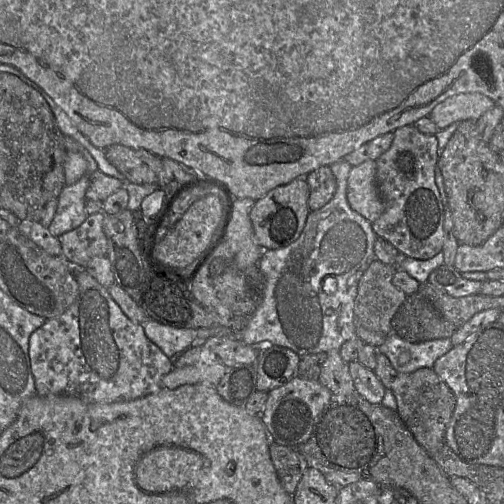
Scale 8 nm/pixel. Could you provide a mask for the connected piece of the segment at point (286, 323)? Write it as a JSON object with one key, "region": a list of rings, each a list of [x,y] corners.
{"region":[[[342,159],[338,162],[333,163],[329,167],[335,176],[337,184],[336,192],[332,199],[320,209],[309,212],[305,226],[300,236],[294,242],[282,248],[263,250],[260,260],[258,262],[258,268],[262,272],[265,279],[264,295],[259,307],[256,309],[253,315],[249,317],[247,326],[242,331],[232,331],[226,327],[221,326],[213,328],[199,328],[197,329],[197,334],[200,335],[200,338],[196,337],[196,339],[192,343],[192,346],[203,345],[205,340],[209,337],[236,337],[247,345],[260,345],[260,347],[262,346],[261,343],[269,342],[275,346],[288,348],[301,357],[309,354],[328,353],[331,350],[339,350],[339,348],[343,345],[344,342],[356,337],[354,304],[358,292],[358,284],[366,268],[369,266],[371,261],[375,259],[374,242],[377,236],[372,229],[372,224],[367,221],[363,216],[355,212],[350,207],[347,201],[347,180],[349,172],[353,166],[351,166],[346,160]]]}

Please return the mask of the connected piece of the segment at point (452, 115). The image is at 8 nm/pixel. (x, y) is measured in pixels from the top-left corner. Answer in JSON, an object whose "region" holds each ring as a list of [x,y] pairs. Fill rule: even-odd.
{"region":[[[461,93],[451,96],[434,107],[429,117],[438,130],[453,123],[466,120],[478,120],[495,104],[489,97],[480,93]]]}

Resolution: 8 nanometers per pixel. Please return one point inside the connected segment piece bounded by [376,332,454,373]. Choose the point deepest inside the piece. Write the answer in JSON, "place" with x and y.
{"place":[405,356]}

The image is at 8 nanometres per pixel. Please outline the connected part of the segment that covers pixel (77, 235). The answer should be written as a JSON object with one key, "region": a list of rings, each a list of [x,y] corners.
{"region":[[[103,211],[88,215],[79,227],[57,237],[62,247],[62,257],[73,268],[85,269],[92,258],[107,256],[108,241],[103,231],[105,216]]]}

